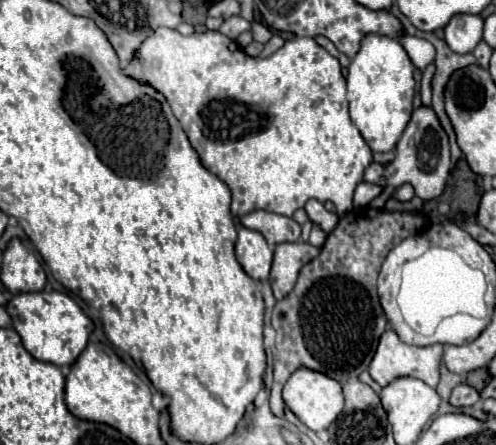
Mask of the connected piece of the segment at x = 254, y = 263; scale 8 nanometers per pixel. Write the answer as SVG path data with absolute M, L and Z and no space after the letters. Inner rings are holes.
M241 227L235 243L235 253L237 253L237 261L241 263L241 267L251 279L265 281L269 277L273 251L269 249L261 233Z

